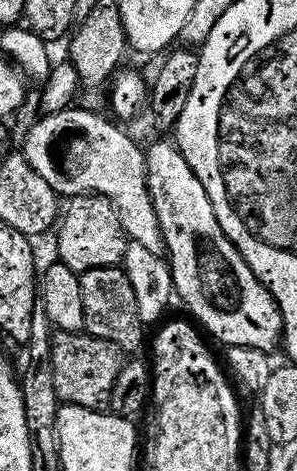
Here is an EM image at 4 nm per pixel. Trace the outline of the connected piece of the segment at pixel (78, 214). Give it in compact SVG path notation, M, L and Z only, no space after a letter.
M82 194L71 197L61 211L57 234L57 261L74 270L79 276L92 269L119 267L129 245L118 210L113 202L102 195Z

